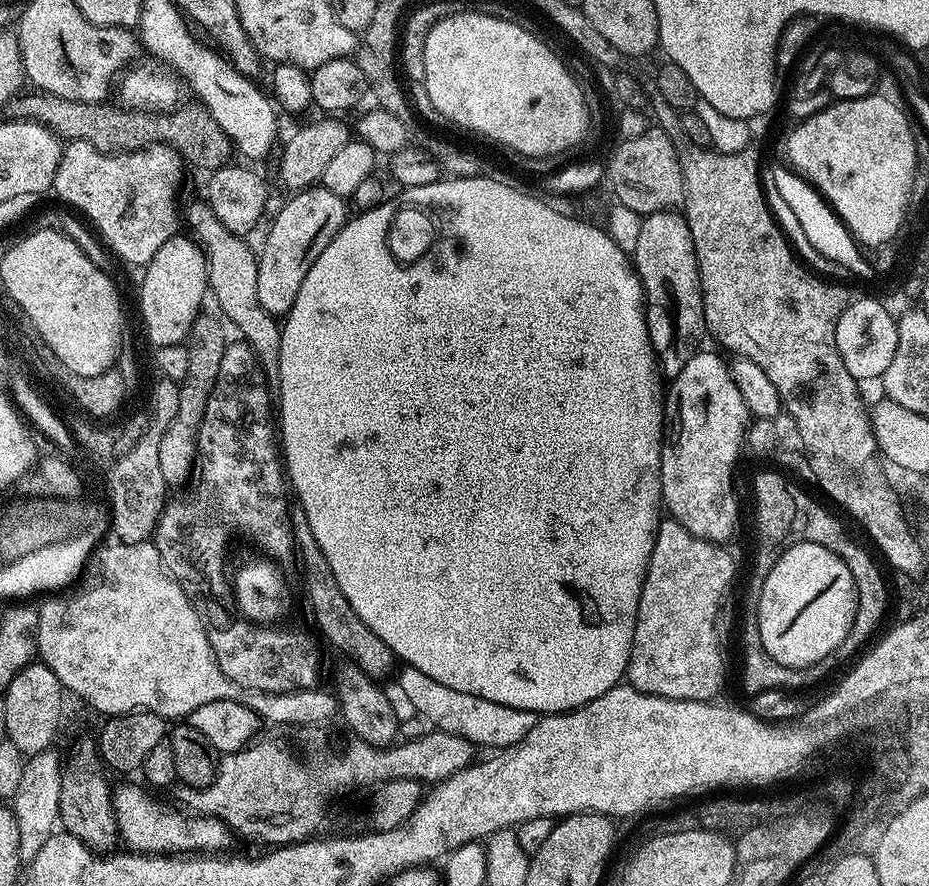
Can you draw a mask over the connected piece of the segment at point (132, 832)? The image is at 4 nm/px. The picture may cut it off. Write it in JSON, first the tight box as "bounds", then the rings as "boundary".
{"bounds":[112,783,230,854],"boundary":[[[139,783],[124,784],[115,789],[112,804],[116,807],[116,821],[121,841],[131,851],[145,854],[220,854],[225,851],[230,829],[213,816],[174,816],[152,801]]]}

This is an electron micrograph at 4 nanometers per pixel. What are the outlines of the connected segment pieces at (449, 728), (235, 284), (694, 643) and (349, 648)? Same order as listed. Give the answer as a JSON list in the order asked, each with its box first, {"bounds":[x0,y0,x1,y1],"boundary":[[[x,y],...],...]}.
[{"bounds":[400,667,538,750],"boundary":[[[401,667],[400,692],[408,699],[408,704],[420,716],[429,720],[431,727],[438,732],[458,734],[471,741],[481,749],[499,750],[509,748],[530,730],[534,730],[538,716],[530,710],[518,710],[514,706],[502,706],[502,702],[486,702],[486,698],[474,698],[474,694],[462,694],[462,690],[450,690],[450,686],[442,686],[442,682],[434,682],[422,670]]]},{"bounds":[186,201,281,398],"boundary":[[[207,201],[192,202],[186,208],[186,222],[192,227],[192,238],[207,259],[208,286],[221,312],[243,335],[243,341],[258,358],[267,384],[268,398],[281,392],[281,334],[277,317],[269,314],[258,301],[258,258],[243,237],[227,230]]]},{"bounds":[626,518,736,701],"boundary":[[[671,518],[661,519],[656,527],[656,541],[640,595],[626,673],[627,683],[639,692],[671,700],[711,701],[719,697],[716,695],[724,684],[724,660],[720,657],[720,644],[716,641],[716,615],[720,612],[720,599],[728,583],[736,576],[736,564],[724,548],[727,547],[723,543],[703,540]]]},{"bounds":[288,504,394,678],"boundary":[[[298,504],[289,507],[288,521],[290,523],[292,534],[292,556],[296,558],[296,564],[304,584],[304,592],[312,612],[312,616],[320,627],[320,632],[341,652],[345,661],[357,664],[367,676],[381,678],[392,668],[394,657],[390,646],[358,618],[346,596],[342,594],[342,588],[338,585],[338,580],[334,576],[333,570],[322,554],[321,547],[314,539],[314,532],[307,521],[306,512]]]}]

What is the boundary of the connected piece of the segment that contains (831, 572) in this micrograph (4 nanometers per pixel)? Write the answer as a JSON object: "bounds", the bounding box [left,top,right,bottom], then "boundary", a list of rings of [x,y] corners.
{"bounds":[757,544,856,668],"boundary":[[[795,544],[790,546],[774,562],[770,574],[766,574],[766,582],[762,588],[761,601],[758,602],[757,624],[761,631],[760,642],[770,658],[774,658],[782,666],[809,668],[820,659],[832,655],[843,639],[856,617],[856,587],[854,578],[838,558],[826,546],[821,544]]]}

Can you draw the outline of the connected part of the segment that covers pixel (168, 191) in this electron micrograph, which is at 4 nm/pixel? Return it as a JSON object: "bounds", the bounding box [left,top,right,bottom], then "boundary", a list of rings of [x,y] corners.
{"bounds":[54,140,182,266],"boundary":[[[73,140],[61,151],[54,192],[57,192],[66,203],[73,204],[68,206],[77,213],[85,212],[92,219],[91,227],[112,252],[116,251],[128,264],[147,266],[154,258],[154,254],[158,254],[162,242],[166,242],[178,232],[176,183],[180,180],[180,166],[182,159],[179,153],[165,144],[152,144],[138,152],[109,154],[98,151],[85,140]]]}

